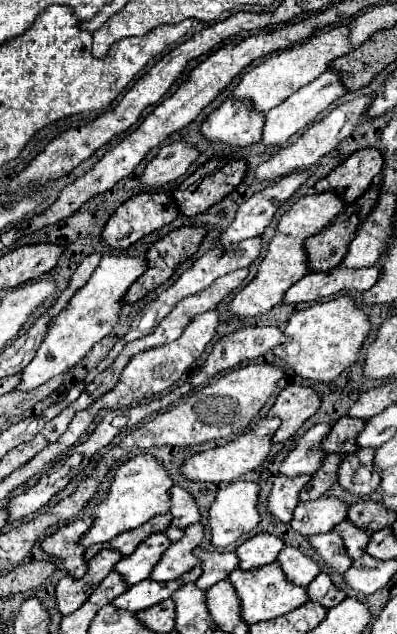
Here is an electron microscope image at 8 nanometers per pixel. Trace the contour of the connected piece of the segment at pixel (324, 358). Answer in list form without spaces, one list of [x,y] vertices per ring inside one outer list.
[[[343,295],[325,303],[315,303],[303,311],[297,311],[287,327],[287,341],[273,350],[285,359],[295,375],[311,381],[333,381],[341,371],[357,361],[359,349],[371,331],[371,321],[363,309],[357,307],[351,295]]]

